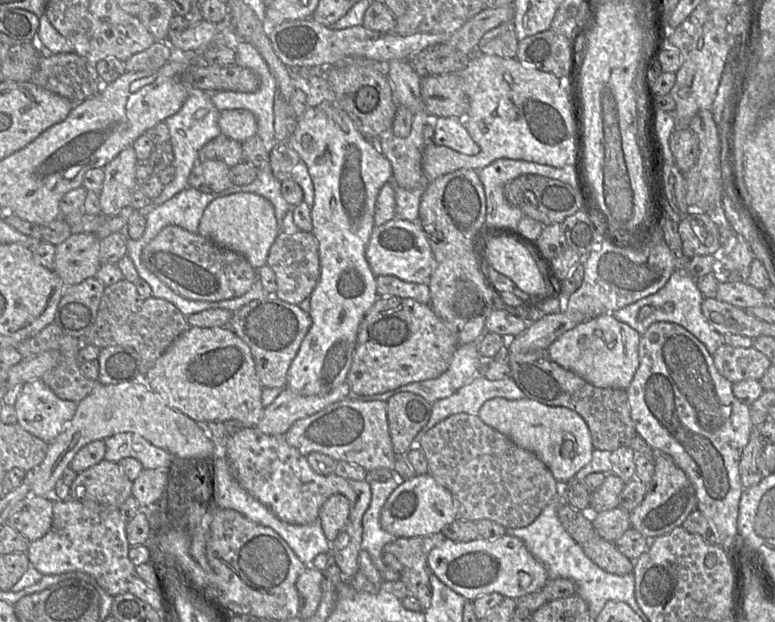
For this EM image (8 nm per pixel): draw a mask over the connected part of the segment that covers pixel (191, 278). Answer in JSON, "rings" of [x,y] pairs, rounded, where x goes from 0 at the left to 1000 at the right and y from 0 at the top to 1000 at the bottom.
{"rings":[[[227,362],[210,367],[185,399],[182,416],[221,466],[244,482],[281,486],[310,477],[324,465],[333,445],[333,434],[314,410]]]}

